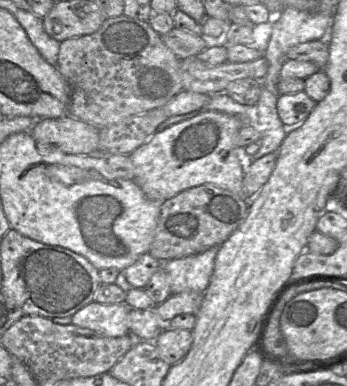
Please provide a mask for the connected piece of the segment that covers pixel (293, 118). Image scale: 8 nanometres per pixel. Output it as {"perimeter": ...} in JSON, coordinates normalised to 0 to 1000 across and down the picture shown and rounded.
{"perimeter":[[[876,236],[804,246],[798,256],[801,301],[818,324],[867,324],[908,269],[911,264]]]}

